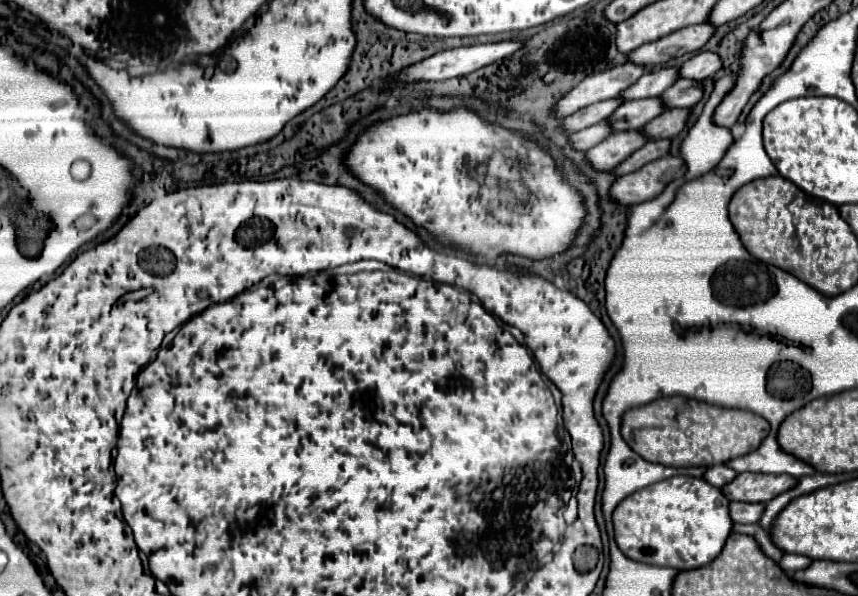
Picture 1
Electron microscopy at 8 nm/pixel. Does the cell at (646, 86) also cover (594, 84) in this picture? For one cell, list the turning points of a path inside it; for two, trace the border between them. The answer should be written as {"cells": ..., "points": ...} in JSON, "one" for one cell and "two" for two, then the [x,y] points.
{"cells":"two","points":[[620,96],[620,94],[623,94],[623,91],[634,85],[641,78],[641,75],[648,73],[648,70]]}

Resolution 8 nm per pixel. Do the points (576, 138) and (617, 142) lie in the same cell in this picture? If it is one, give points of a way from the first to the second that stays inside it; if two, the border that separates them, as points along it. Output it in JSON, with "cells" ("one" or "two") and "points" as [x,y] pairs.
{"cells":"two","points":[[586,152],[589,151],[591,147],[595,147],[595,145],[602,143],[607,137],[609,137],[609,135],[611,135],[612,132]]}

